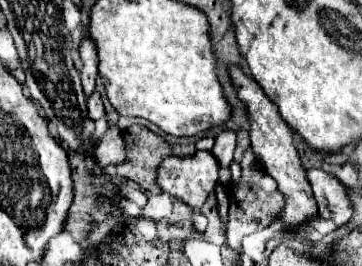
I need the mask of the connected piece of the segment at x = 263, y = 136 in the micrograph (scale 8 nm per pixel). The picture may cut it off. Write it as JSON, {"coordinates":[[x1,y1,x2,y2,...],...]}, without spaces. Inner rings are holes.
{"coordinates":[[230,66,228,72,230,72,230,80,236,88,236,96,242,100,242,104,246,106,248,116,250,116,250,144,252,144,252,150,258,156,258,160,262,162,262,166,266,168,266,172,276,180,278,190,282,192,282,196,286,200,286,208,282,210,280,218,290,228,298,228,308,218,316,216,316,202,312,200,312,190,308,188,308,180,304,176,304,168,300,164,298,150,294,146,292,130,280,118,278,108,264,96,262,88,252,80,252,76,244,74,242,68,238,68,238,66]]}

